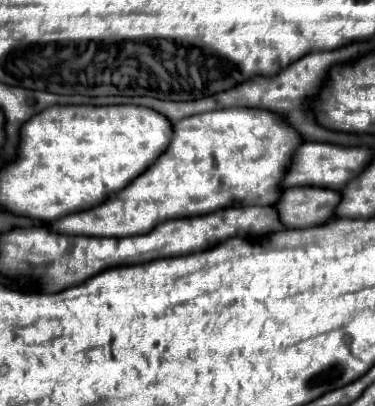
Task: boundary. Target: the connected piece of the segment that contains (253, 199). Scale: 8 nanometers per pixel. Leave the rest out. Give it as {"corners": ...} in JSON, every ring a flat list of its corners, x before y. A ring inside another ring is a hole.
{"corners":[[230,107,192,115,174,123,166,151,130,185,110,195,100,207,64,215,46,227,60,235,125,237,148,233,166,219,208,215,224,207,274,205,282,193,280,181,292,151,300,143,300,135,266,109]]}

